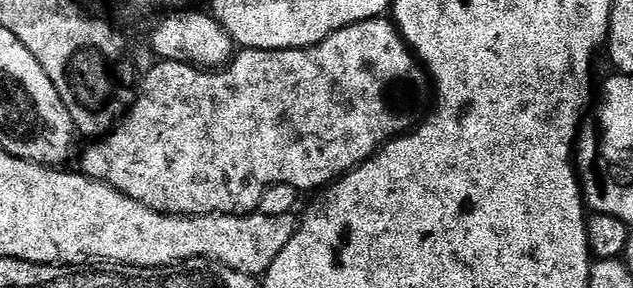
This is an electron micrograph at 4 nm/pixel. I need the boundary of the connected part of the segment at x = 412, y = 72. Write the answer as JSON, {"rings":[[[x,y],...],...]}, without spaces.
{"rings":[[[386,16],[369,18],[363,22],[352,24],[343,30],[337,30],[332,36],[328,36],[320,44],[306,46],[302,50],[247,50],[242,48],[234,54],[233,58],[230,59],[229,65],[223,69],[200,70],[196,67],[189,66],[186,63],[161,60],[155,61],[154,63],[156,63],[155,66],[142,78],[142,91],[137,91],[133,106],[126,111],[124,117],[117,123],[117,125],[115,125],[114,129],[111,130],[109,134],[105,135],[101,140],[91,141],[94,143],[83,152],[82,166],[80,166],[80,170],[81,173],[87,174],[89,178],[96,178],[107,182],[109,186],[114,186],[120,192],[124,192],[124,196],[132,196],[132,200],[136,200],[140,204],[144,204],[153,210],[159,210],[162,214],[252,214],[257,211],[260,200],[262,199],[262,193],[264,193],[270,186],[275,186],[276,184],[288,184],[292,188],[296,188],[299,192],[306,192],[306,190],[314,189],[314,191],[317,191],[319,188],[325,188],[329,186],[330,183],[338,181],[343,174],[348,174],[351,170],[355,170],[361,162],[367,162],[372,155],[377,154],[379,149],[386,145],[389,139],[399,137],[415,129],[416,123],[419,121],[420,115],[423,113],[422,105],[426,102],[426,86],[428,90],[428,75],[425,69],[423,69],[418,59],[415,58],[412,51],[410,51],[410,47],[407,46],[405,40],[402,38],[402,33],[399,32],[398,27]]]}

